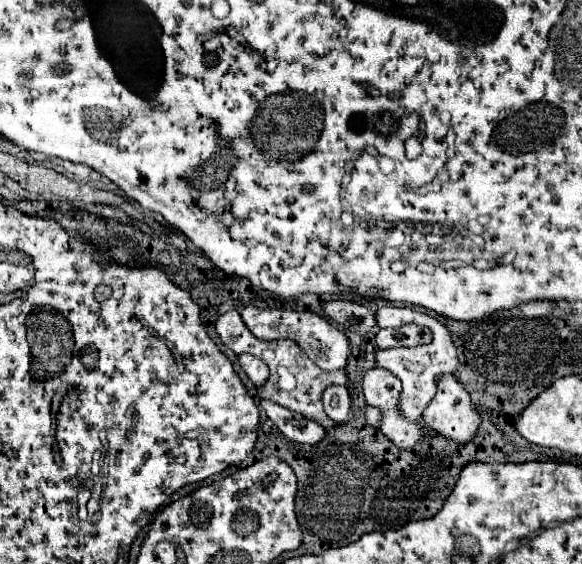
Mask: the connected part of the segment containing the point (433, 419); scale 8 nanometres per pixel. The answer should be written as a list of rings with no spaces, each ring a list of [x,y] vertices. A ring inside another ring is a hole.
[[[454,374],[438,376],[438,392],[424,412],[424,426],[434,428],[454,444],[464,446],[474,440],[482,420],[472,400],[470,408],[462,408],[462,416],[456,418],[456,380]]]

